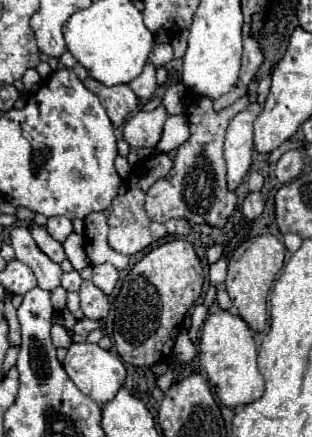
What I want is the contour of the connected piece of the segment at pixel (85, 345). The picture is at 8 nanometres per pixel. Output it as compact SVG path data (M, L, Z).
M73 342L69 346L69 352L67 352L67 358L63 362L69 378L73 380L73 384L85 394L89 396L91 400L95 400L97 404L105 404L109 400L113 400L113 396L119 392L121 384L125 382L125 366L123 362L109 350L103 350L99 344L89 344L89 342Z

